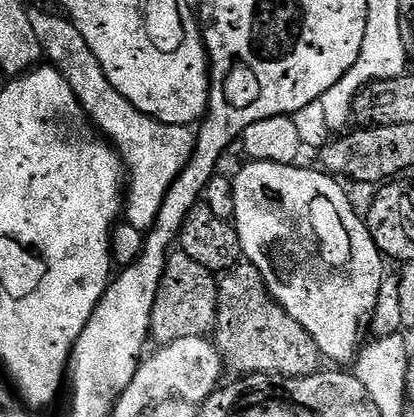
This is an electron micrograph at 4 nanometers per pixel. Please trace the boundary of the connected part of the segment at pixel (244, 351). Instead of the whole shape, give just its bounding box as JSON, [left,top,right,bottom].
[211,261,323,379]

